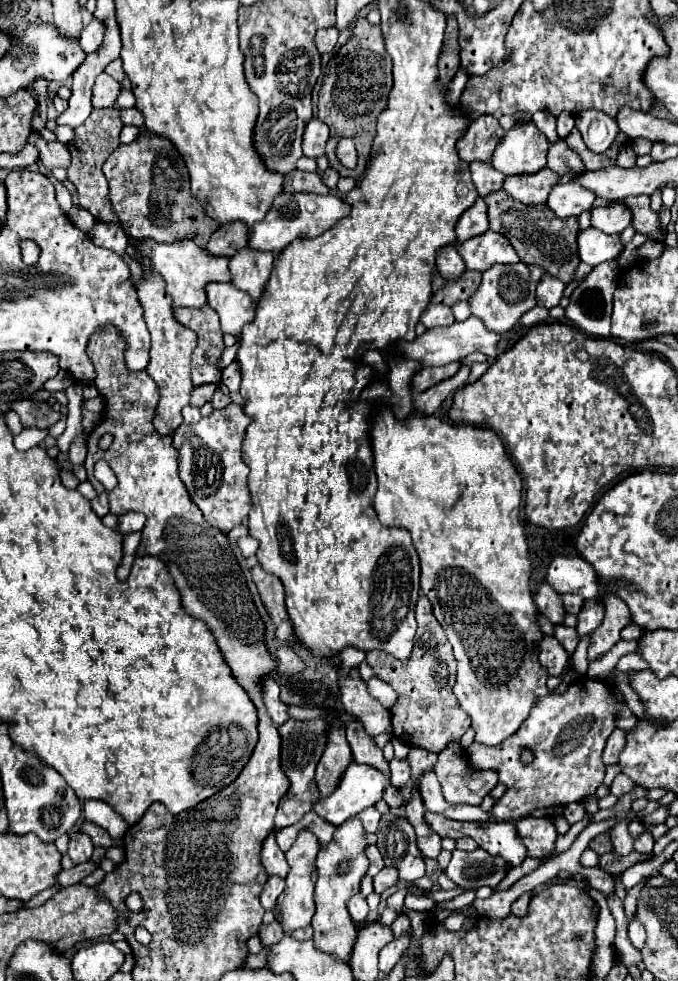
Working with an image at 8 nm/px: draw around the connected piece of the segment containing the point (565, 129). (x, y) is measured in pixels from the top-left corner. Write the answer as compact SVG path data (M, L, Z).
M560 113L558 117L556 117L556 121L558 121L558 135L564 139L564 137L568 137L568 133L572 131L572 127L574 127L574 115L572 113Z

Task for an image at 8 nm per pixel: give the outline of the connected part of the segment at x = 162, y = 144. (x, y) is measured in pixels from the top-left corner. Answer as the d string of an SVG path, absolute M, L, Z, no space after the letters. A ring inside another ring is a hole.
M142 129L142 135L130 143L120 145L104 163L108 181L108 197L118 215L120 225L132 239L154 239L170 243L178 239L192 239L204 247L218 223L204 215L198 201L190 195L190 179L180 153L164 137L156 137Z

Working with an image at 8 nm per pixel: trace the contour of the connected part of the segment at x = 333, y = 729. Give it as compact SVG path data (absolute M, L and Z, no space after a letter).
M330 725L328 727L328 745L316 767L316 785L320 789L320 795L332 793L334 785L338 783L342 771L348 767L350 761L352 761L352 751L344 737L344 727Z

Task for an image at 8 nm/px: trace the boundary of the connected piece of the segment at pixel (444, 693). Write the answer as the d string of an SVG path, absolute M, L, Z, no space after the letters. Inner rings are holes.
M426 595L418 597L416 621L418 631L414 637L414 649L406 661L398 661L392 655L374 649L366 653L366 663L372 667L374 677L382 679L398 693L398 699L390 709L394 727L392 733L396 739L408 747L422 747L440 753L444 745L458 741L468 731L470 717L458 707L458 701L452 693L456 681L456 659L444 629L432 615L432 605Z

